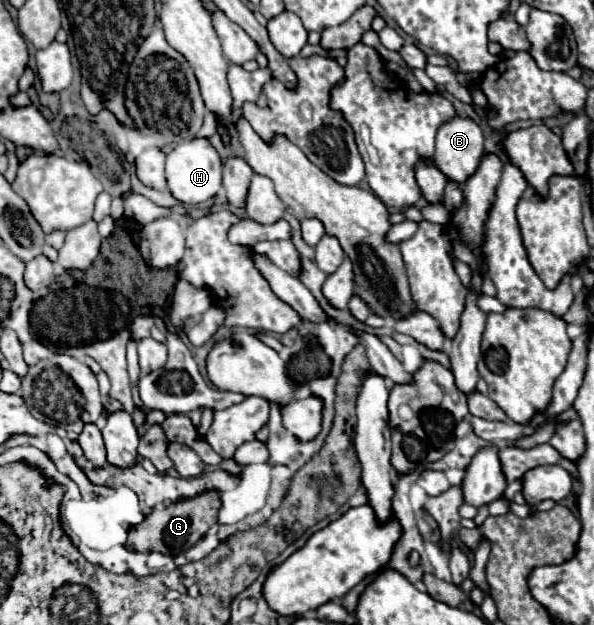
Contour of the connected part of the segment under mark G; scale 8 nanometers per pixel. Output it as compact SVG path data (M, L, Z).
M206 490L194 498L174 502L170 506L156 506L152 514L144 518L142 524L134 526L128 532L128 548L138 552L160 552L160 554L178 554L194 546L212 526L218 522L218 510L222 502L216 490Z

